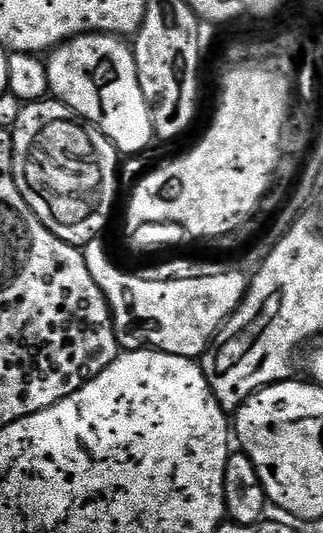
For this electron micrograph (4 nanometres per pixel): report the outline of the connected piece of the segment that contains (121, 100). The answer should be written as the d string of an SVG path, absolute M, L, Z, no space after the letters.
M78 35L54 48L46 65L50 94L99 127L116 151L127 156L145 150L156 138L151 110L137 81L135 52L123 43L126 42L118 35Z

